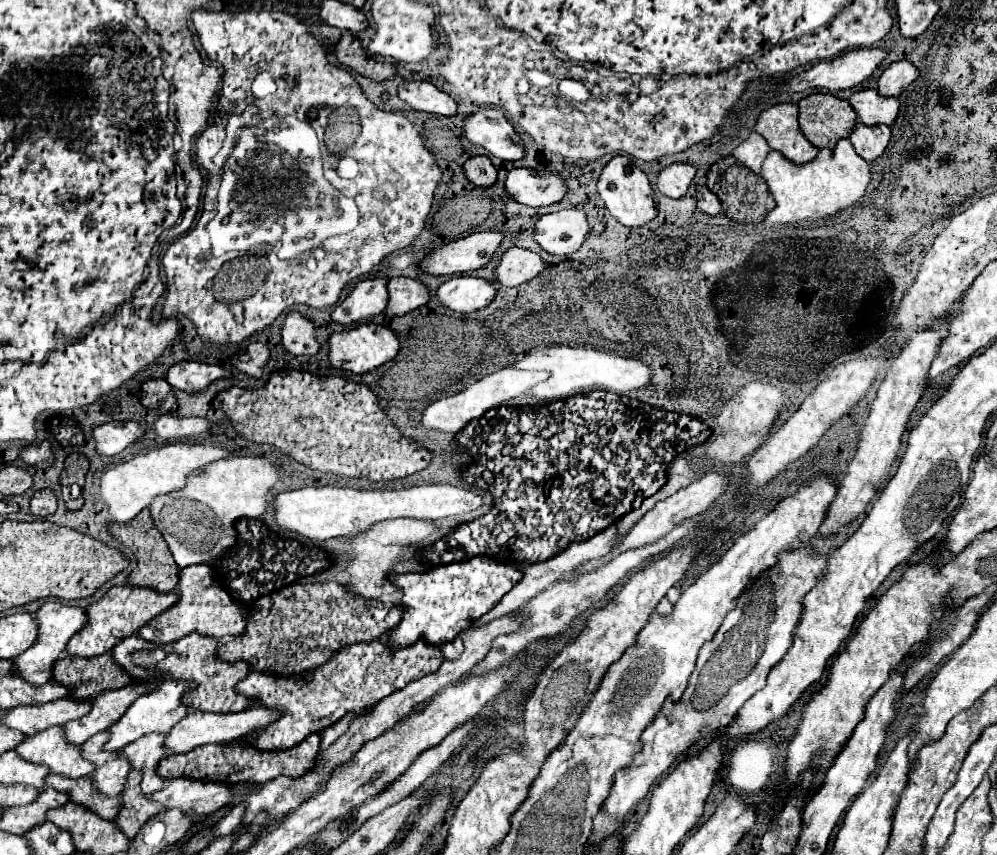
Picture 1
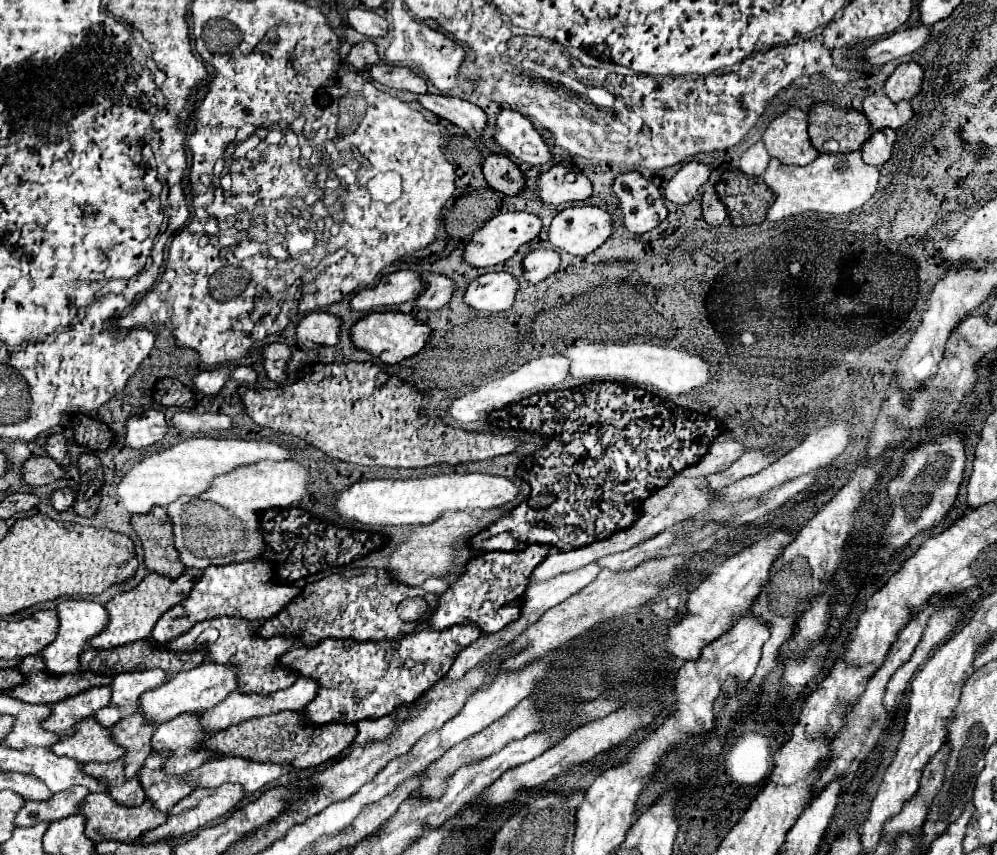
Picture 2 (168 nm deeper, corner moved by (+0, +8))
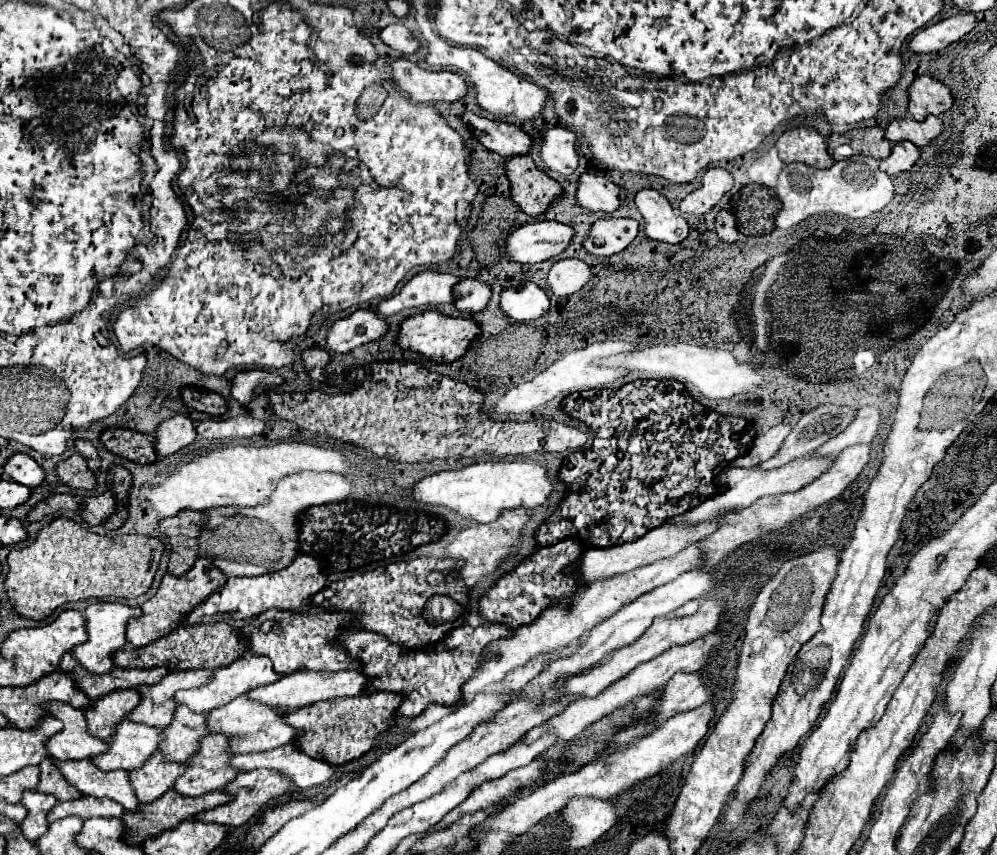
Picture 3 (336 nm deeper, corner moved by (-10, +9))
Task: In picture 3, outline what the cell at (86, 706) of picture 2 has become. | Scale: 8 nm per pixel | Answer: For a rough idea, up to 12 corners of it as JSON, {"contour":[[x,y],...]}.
{"contour":[[138,689],[114,691],[86,709],[88,729],[112,737],[140,701]]}

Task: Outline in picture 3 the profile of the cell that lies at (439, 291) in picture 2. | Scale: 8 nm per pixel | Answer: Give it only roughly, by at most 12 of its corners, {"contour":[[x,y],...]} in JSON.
{"contour":[[462,279],[454,287],[456,307],[478,313],[492,297],[490,285]]}

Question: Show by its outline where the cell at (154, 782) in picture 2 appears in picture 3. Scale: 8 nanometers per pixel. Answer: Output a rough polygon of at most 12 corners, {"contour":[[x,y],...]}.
{"contour":[[204,737],[174,791],[198,797],[224,789],[240,773],[230,737]]}

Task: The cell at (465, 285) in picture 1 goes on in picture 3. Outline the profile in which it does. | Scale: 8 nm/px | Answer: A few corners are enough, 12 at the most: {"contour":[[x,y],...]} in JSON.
{"contour":[[534,283],[506,289],[502,311],[514,321],[548,313],[550,299]]}

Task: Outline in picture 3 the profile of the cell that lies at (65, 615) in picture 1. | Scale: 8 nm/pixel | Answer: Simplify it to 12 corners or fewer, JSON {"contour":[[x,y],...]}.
{"contour":[[98,601],[84,611],[88,641],[72,655],[90,673],[110,673],[140,607]]}

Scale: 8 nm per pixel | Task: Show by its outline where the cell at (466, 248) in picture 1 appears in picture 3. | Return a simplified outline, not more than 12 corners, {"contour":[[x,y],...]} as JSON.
{"contour":[[526,223],[508,235],[506,253],[540,263],[566,251],[570,225]]}

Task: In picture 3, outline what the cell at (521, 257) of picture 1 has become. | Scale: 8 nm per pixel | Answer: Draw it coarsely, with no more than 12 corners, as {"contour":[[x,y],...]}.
{"contour":[[580,259],[552,265],[548,285],[556,297],[584,289],[592,271]]}

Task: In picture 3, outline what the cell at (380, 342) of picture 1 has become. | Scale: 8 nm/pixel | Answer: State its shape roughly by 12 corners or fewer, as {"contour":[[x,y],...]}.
{"contour":[[438,311],[408,317],[398,345],[436,363],[468,353],[482,329]]}

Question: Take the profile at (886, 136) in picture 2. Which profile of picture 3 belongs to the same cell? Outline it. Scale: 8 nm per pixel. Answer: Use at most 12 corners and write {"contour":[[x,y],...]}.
{"contour":[[910,141],[892,147],[880,169],[888,175],[908,171],[920,149]]}

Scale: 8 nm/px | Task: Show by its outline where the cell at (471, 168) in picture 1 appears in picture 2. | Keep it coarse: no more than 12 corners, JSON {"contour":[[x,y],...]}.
{"contour":[[490,154],[482,162],[488,186],[514,196],[524,188],[510,158]]}

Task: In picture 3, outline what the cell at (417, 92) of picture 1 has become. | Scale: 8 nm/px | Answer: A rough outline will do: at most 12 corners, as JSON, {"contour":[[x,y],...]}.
{"contour":[[466,113],[462,121],[486,131],[478,141],[508,159],[530,153],[532,137],[510,123]]}

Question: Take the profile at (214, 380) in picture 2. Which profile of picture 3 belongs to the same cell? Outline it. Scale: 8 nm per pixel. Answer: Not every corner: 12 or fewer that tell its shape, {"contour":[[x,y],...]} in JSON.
{"contour":[[264,371],[238,373],[232,397],[248,405],[254,389],[264,381]]}

